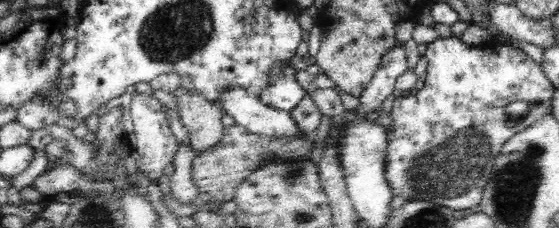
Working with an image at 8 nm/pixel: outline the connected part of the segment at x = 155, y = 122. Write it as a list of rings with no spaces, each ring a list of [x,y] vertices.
[[[134,92],[133,100],[130,102],[128,111],[132,114],[134,122],[134,135],[136,135],[136,146],[134,150],[138,154],[136,158],[136,170],[143,172],[150,181],[157,181],[164,174],[164,168],[174,160],[178,140],[170,129],[168,110],[160,100],[152,94],[138,94]]]

